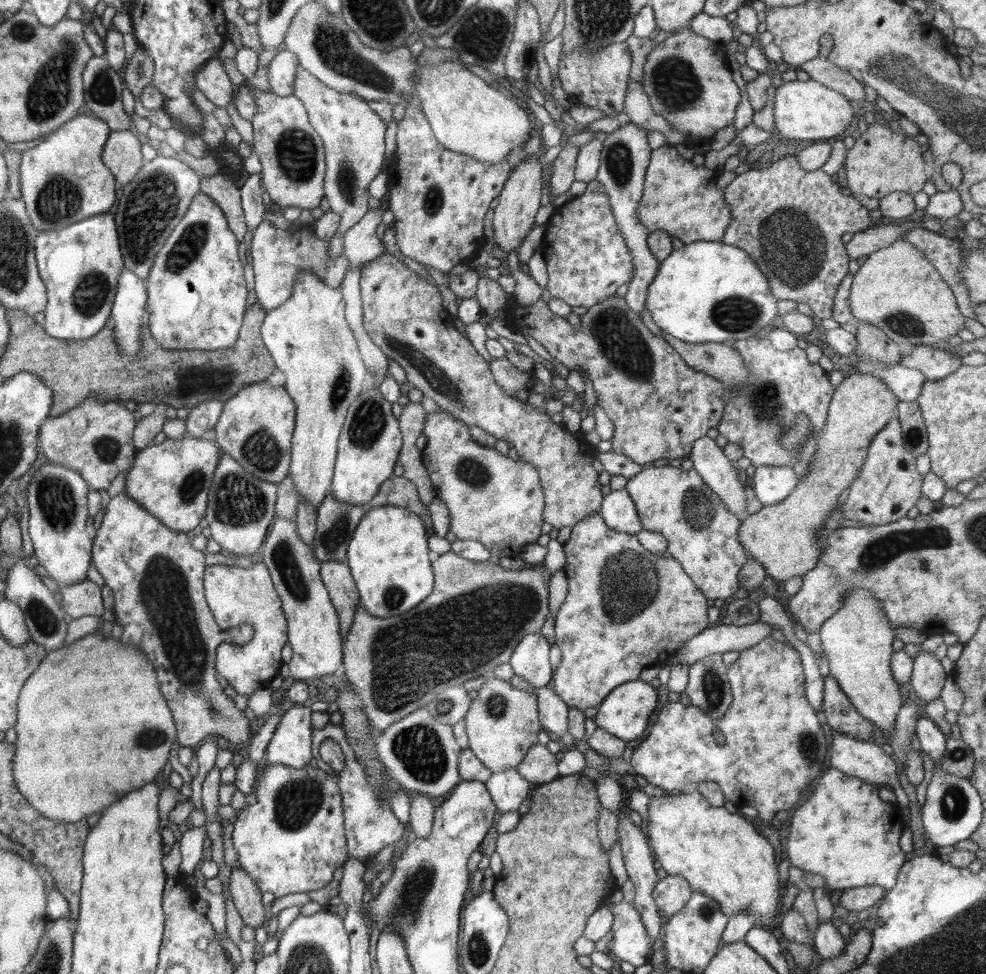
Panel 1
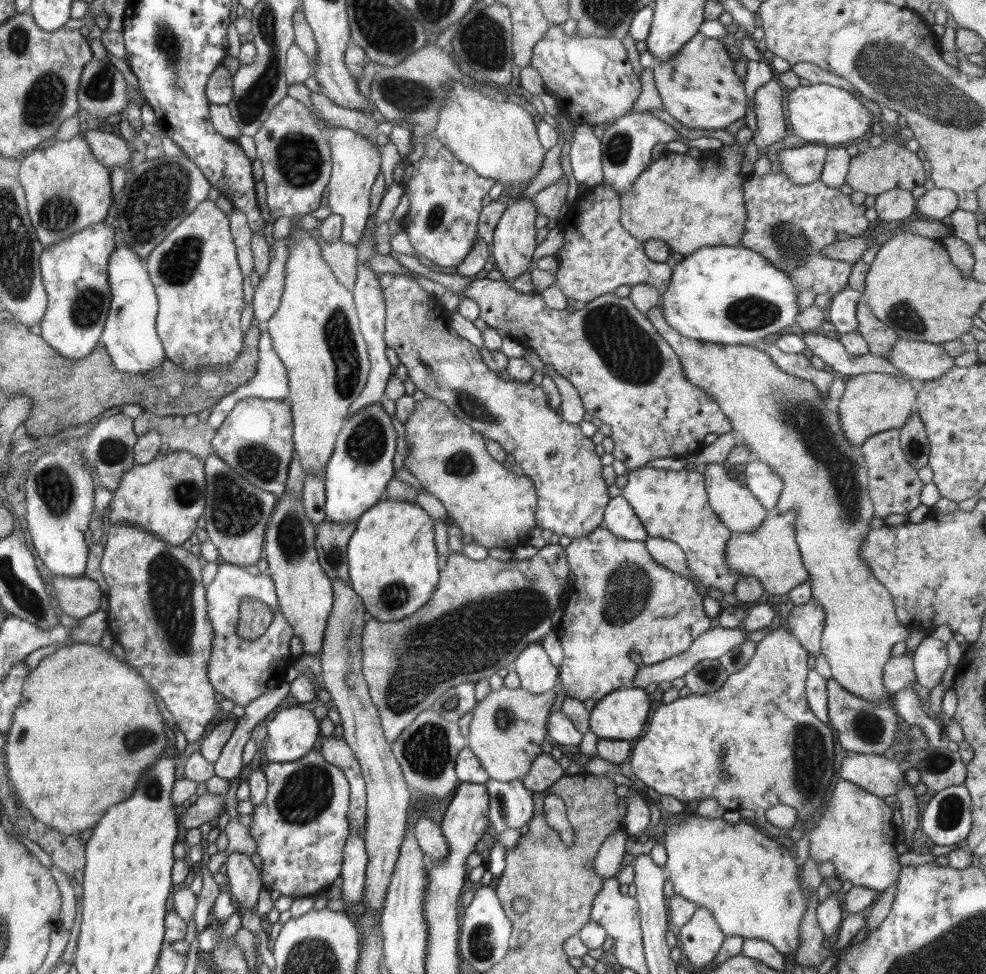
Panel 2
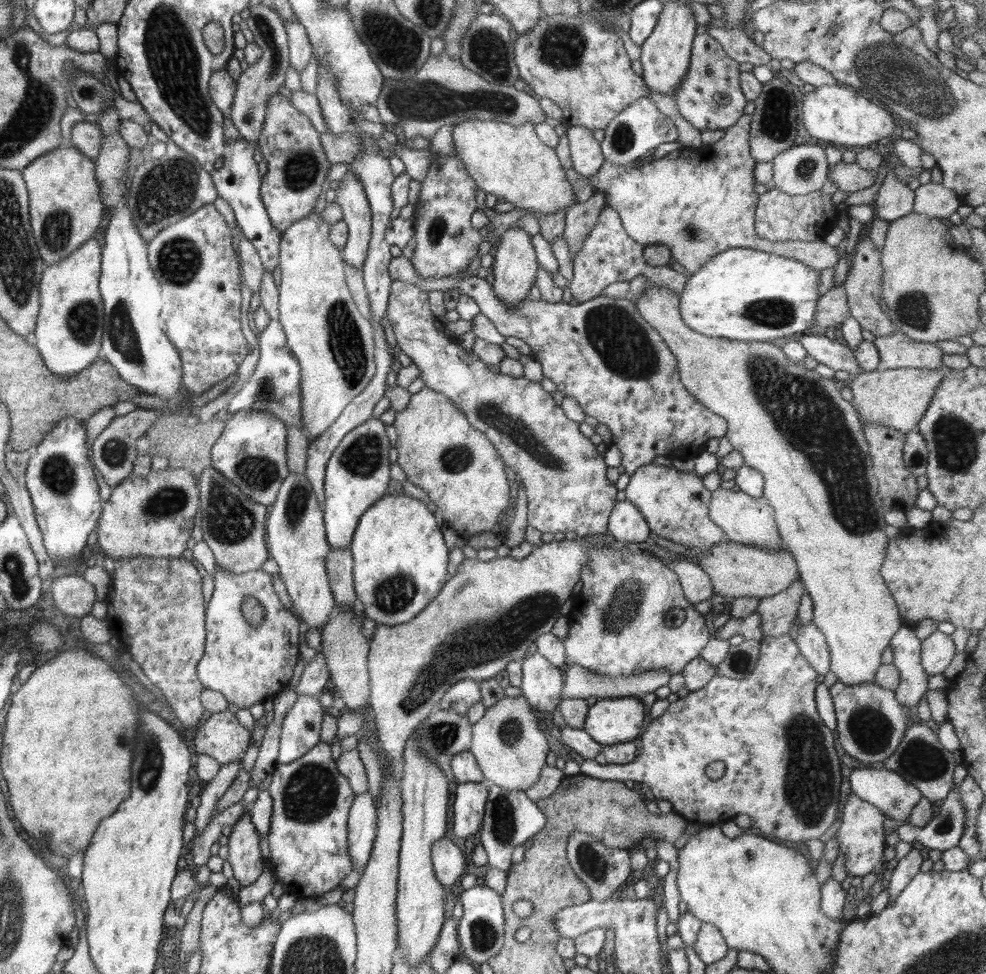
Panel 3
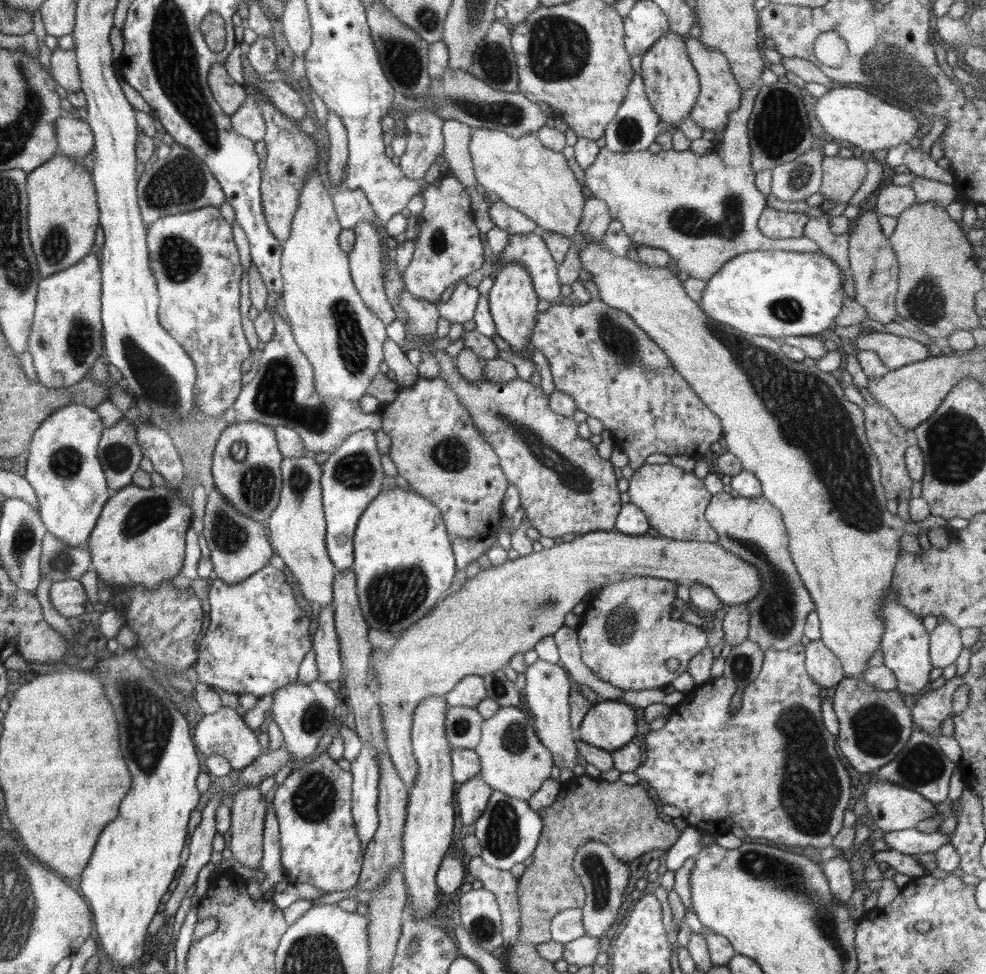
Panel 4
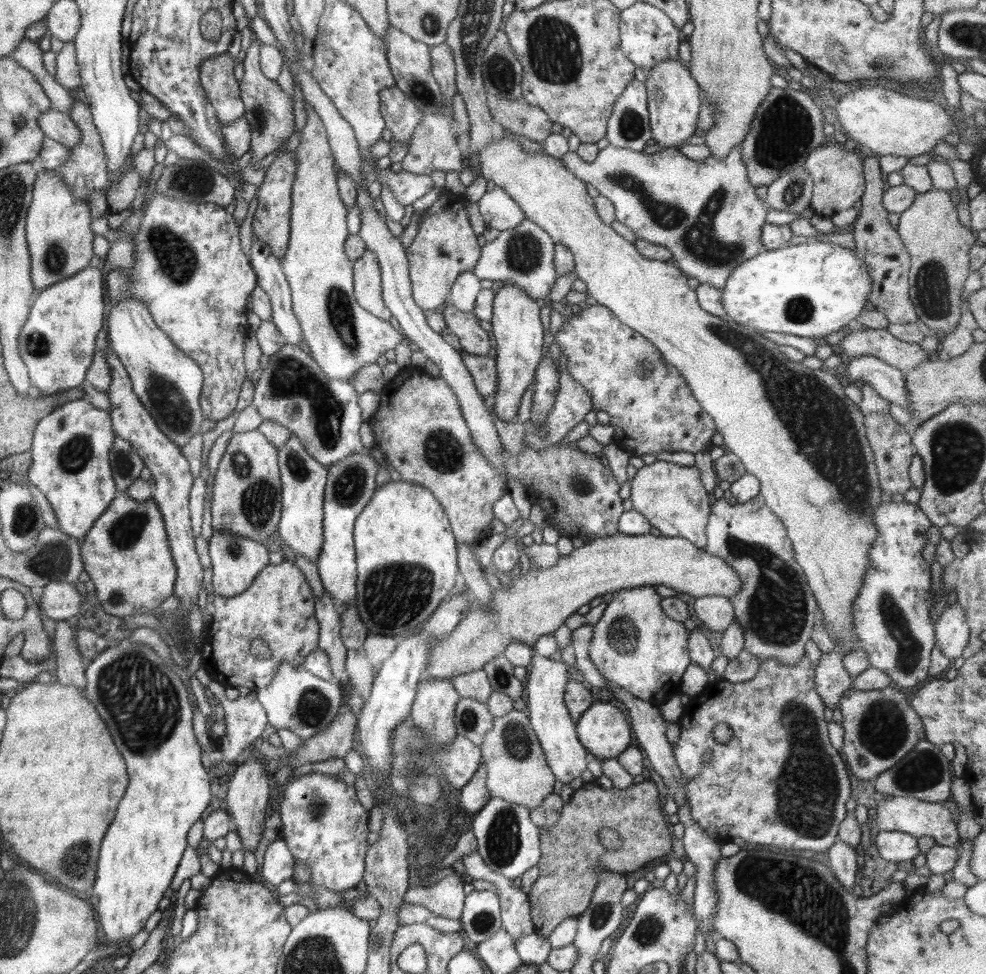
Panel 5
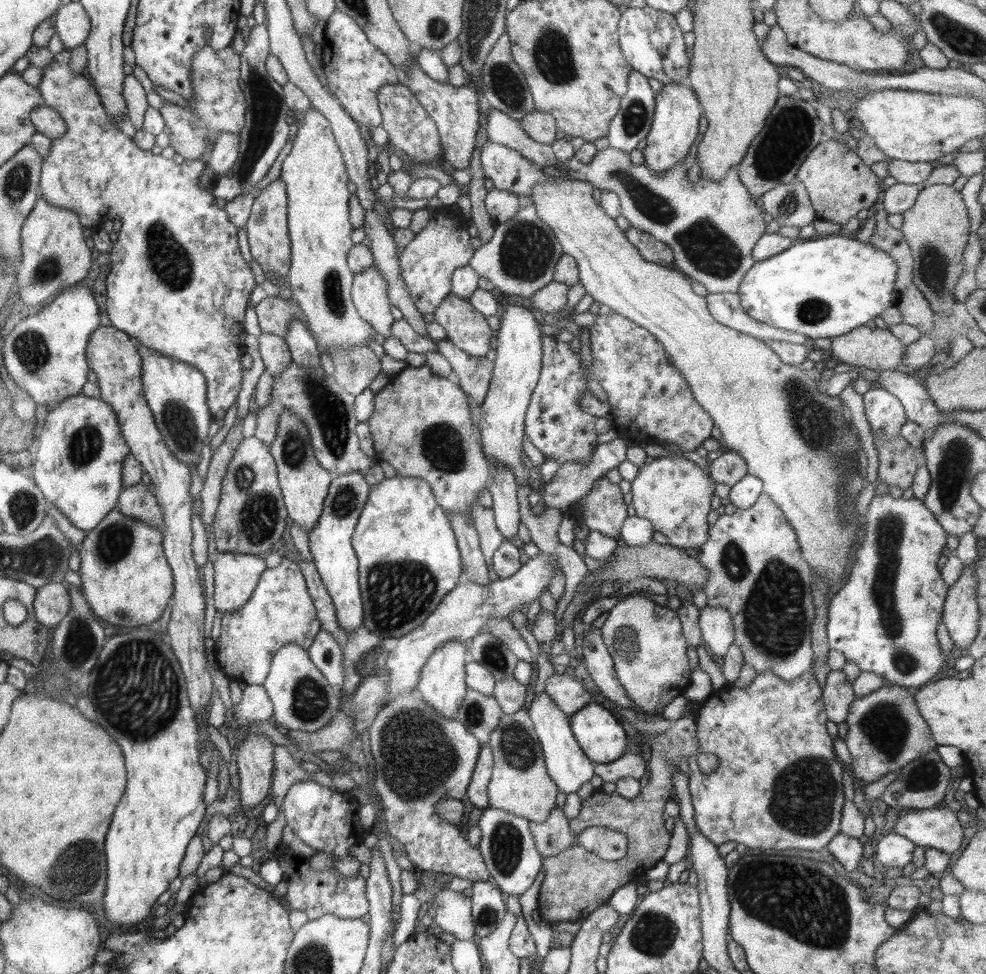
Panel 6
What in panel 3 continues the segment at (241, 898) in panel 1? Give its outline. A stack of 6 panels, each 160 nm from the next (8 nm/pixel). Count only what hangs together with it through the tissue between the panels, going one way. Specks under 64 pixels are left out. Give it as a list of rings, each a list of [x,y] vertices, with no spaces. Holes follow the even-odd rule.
[[[248,811],[233,824],[227,845],[227,861],[231,864],[241,888],[256,882],[266,861],[262,857],[258,834]]]

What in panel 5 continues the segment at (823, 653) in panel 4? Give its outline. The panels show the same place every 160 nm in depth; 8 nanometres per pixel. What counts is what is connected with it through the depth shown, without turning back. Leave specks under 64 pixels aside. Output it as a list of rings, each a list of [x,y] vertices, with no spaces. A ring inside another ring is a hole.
[[[838,650],[824,653],[820,664],[815,667],[815,689],[823,703],[829,709],[839,706],[842,696],[851,689],[852,680],[842,662],[842,653]]]

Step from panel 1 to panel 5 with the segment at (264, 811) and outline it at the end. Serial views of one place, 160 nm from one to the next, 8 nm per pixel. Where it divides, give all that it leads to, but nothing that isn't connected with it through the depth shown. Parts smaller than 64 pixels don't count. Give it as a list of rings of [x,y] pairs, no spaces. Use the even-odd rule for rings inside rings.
[[[306,773],[291,781],[284,790],[283,800],[279,804],[282,830],[281,838],[290,849],[294,863],[310,866],[312,876],[309,882],[322,885],[333,891],[346,891],[355,888],[363,879],[365,857],[367,856],[369,811],[360,804],[354,786],[346,784],[341,776],[329,777],[322,773]]]

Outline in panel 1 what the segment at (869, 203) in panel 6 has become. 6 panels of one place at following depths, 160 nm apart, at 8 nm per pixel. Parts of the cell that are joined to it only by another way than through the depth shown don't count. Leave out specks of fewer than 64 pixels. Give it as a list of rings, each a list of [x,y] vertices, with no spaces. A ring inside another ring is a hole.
[[[879,118],[877,122],[868,125],[865,134],[855,135],[856,142],[850,150],[847,150],[844,172],[848,188],[853,194],[866,194],[870,198],[882,198],[889,195],[890,192],[902,191],[914,195],[920,192],[926,184],[926,172],[924,172],[925,162],[921,152],[921,146],[912,138],[908,138],[906,134],[897,129],[890,120]]]

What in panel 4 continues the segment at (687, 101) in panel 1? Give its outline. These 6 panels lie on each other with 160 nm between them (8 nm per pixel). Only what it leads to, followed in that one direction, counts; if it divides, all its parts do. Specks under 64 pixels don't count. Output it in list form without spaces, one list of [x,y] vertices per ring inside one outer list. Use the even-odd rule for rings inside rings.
[[[690,37],[686,40],[686,52],[690,57],[693,67],[698,73],[700,92],[694,107],[690,109],[690,117],[700,128],[721,133],[728,125],[730,114],[740,108],[742,90],[734,78],[726,56],[718,48],[709,48],[701,43],[701,39]]]

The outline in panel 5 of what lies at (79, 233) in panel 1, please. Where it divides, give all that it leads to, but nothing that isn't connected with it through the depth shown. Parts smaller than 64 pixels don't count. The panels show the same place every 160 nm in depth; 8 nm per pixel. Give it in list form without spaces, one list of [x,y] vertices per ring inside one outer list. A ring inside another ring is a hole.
[[[88,265],[74,276],[68,276],[36,293],[17,342],[18,352],[28,369],[32,387],[38,388],[43,395],[82,386],[93,356],[97,352],[97,334],[104,328],[104,310],[104,280],[98,267]]]

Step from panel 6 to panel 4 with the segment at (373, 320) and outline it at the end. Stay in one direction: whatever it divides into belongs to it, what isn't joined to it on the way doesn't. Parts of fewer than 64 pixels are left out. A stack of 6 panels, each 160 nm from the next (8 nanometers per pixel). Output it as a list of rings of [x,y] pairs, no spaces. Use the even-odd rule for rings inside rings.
[[[367,220],[359,222],[352,230],[355,236],[354,247],[350,254],[348,254],[352,280],[364,304],[369,310],[373,310],[373,313],[387,326],[397,318],[395,317],[395,310],[389,303],[383,289],[382,252],[378,232],[374,229],[374,225],[370,224]]]

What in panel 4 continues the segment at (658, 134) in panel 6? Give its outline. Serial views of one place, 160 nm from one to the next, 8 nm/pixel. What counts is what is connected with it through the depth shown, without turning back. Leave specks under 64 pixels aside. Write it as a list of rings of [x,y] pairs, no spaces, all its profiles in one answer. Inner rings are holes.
[[[669,31],[661,36],[650,50],[641,56],[641,77],[648,101],[655,114],[672,127],[680,125],[680,120],[690,116],[690,109],[698,99],[700,83],[698,73],[686,52],[686,43],[677,32]]]

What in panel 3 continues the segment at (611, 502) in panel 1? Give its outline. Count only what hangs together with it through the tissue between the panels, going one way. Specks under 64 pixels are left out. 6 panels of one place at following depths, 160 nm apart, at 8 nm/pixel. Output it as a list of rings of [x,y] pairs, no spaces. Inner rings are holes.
[[[628,499],[616,501],[611,512],[607,530],[619,541],[644,543],[651,530],[642,513]]]

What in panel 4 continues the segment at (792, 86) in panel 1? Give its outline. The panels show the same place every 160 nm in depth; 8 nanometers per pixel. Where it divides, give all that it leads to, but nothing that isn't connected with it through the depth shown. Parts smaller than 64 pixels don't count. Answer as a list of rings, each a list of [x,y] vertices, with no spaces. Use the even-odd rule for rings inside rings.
[[[835,86],[818,99],[815,114],[828,136],[843,140],[864,151],[867,156],[876,150],[890,150],[902,143],[909,143],[920,136],[918,122],[912,112],[882,101],[865,89],[852,86]]]

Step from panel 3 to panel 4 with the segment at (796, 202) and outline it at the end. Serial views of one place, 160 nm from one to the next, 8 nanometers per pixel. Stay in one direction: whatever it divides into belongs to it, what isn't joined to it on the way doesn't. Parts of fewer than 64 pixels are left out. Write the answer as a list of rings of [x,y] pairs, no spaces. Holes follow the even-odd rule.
[[[765,207],[759,218],[759,230],[774,240],[790,240],[804,236],[804,225],[810,217],[807,213],[784,212]]]

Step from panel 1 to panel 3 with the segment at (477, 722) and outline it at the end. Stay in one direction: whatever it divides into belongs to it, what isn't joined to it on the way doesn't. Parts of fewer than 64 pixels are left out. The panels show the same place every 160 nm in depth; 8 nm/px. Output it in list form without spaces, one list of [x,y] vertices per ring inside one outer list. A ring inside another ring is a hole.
[[[573,664],[566,665],[564,675],[564,688],[562,689],[561,700],[569,698],[587,699],[590,696],[596,698],[610,698],[610,697],[636,697],[639,698],[646,693],[654,693],[660,686],[666,686],[670,680],[671,674],[669,670],[649,670],[648,672],[641,672],[640,674],[609,677],[604,675],[595,675],[593,672],[587,670],[583,666]],[[520,695],[518,697],[505,696],[494,706],[486,708],[484,717],[472,725],[472,740],[469,751],[475,756],[480,770],[486,778],[486,783],[494,783],[506,790],[522,790],[534,786],[540,776],[542,767],[546,765],[546,754],[549,747],[546,736],[538,728],[536,709],[528,704],[528,701]]]

